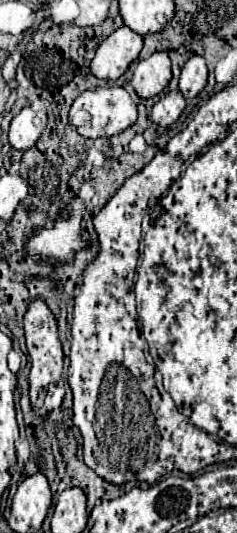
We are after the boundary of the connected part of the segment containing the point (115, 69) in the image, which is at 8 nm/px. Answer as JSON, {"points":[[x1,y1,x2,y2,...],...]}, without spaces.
{"points":[[126,25,108,35,96,49,96,57,90,63,90,71,100,77,114,81,142,51,142,35,134,33]]}

